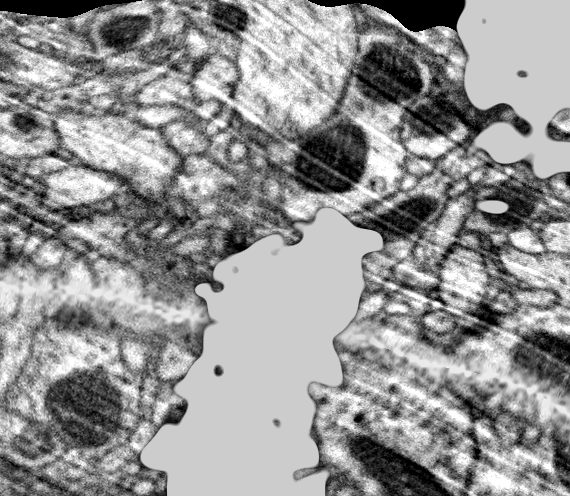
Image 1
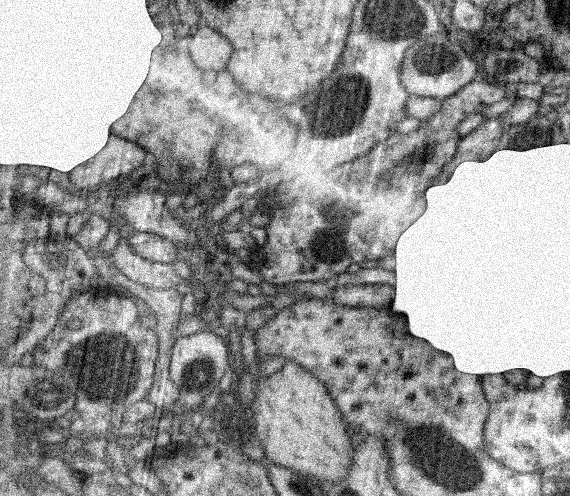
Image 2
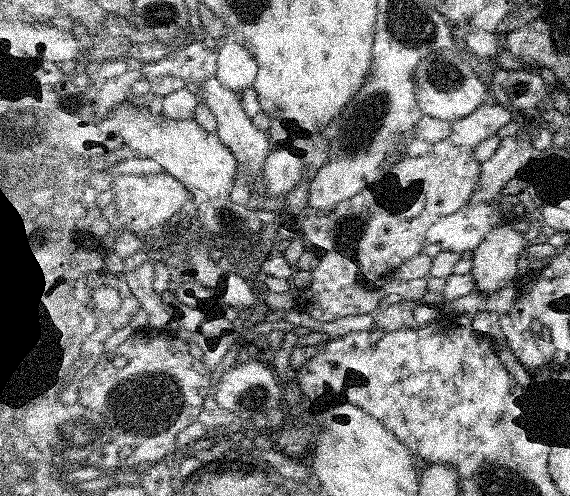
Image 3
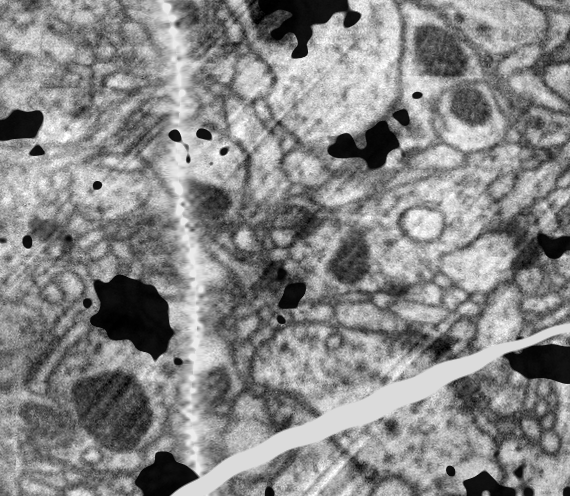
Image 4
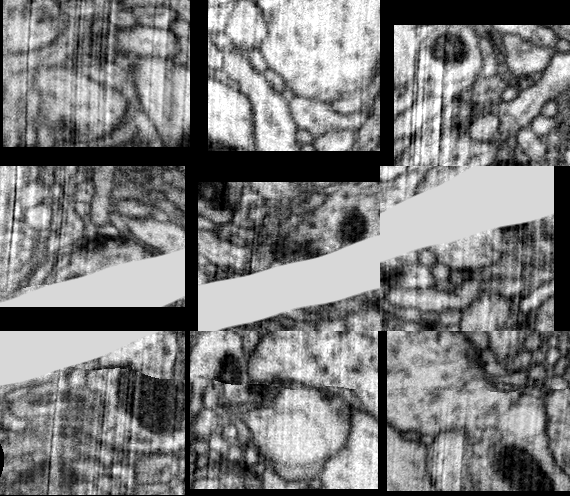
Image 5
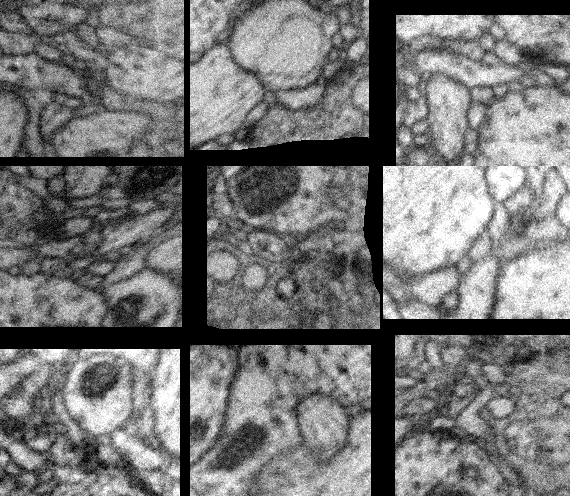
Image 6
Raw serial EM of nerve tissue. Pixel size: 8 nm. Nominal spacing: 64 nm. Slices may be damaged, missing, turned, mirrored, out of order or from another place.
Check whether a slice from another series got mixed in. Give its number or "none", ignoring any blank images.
none

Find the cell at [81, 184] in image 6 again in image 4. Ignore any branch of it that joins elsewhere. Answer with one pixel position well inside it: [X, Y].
[269, 185]

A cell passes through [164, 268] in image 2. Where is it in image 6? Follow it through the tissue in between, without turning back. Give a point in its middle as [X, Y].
[169, 256]

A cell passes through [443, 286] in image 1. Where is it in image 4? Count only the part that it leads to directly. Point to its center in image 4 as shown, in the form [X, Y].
[502, 320]

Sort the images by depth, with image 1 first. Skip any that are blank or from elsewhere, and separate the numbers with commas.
1, 2, 3, 4, 5, 6

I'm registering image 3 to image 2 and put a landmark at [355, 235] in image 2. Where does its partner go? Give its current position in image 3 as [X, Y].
[362, 257]

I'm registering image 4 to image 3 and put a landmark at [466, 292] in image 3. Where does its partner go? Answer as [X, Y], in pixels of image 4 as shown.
[470, 337]

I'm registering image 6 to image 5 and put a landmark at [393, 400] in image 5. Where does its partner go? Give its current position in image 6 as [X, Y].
[205, 25]

